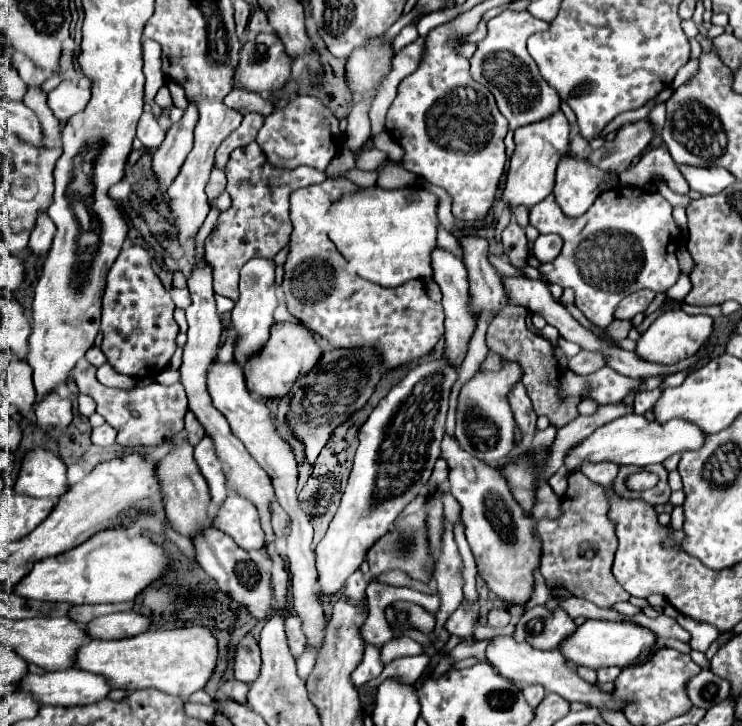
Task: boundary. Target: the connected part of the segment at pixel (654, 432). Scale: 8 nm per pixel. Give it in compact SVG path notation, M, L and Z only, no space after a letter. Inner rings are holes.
M632 413L598 427L590 437L586 437L576 447L572 447L566 453L564 461L568 471L578 471L582 463L600 463L600 461L612 461L616 465L646 467L646 465L662 463L666 457L674 453L682 453L686 449L698 449L702 443L704 443L704 433L688 421L672 419L664 425L658 425L656 421L644 419L644 415Z

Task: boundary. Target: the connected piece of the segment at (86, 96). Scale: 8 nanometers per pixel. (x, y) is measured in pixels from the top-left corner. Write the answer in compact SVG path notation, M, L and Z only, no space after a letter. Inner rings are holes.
M62 81L56 89L48 93L48 105L60 121L66 121L74 113L82 111L88 101L90 101L90 89L78 87L78 83L74 81Z

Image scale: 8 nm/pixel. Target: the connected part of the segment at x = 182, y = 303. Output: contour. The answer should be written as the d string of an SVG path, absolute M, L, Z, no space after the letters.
M174 289L170 295L172 295L172 301L174 301L174 305L176 305L178 309L186 309L186 307L192 303L188 289Z

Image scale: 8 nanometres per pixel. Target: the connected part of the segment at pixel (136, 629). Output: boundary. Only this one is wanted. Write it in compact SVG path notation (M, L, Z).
M134 611L112 613L112 615L102 615L102 617L92 619L86 625L86 633L92 639L98 639L98 637L124 639L124 637L134 637L146 631L148 625L150 625L150 619L140 613L134 613Z

